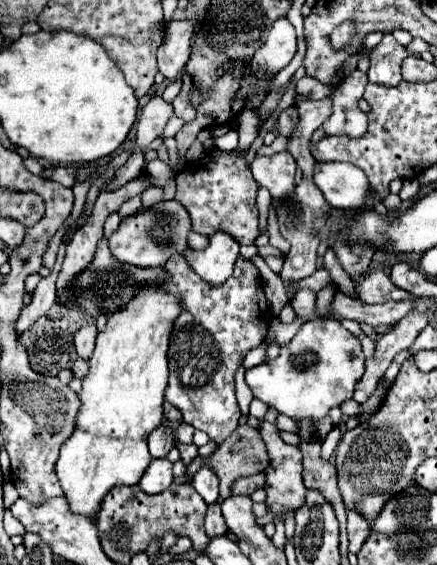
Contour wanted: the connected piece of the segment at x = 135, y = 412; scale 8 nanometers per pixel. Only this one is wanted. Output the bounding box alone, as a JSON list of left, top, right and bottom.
[55,289,179,521]

